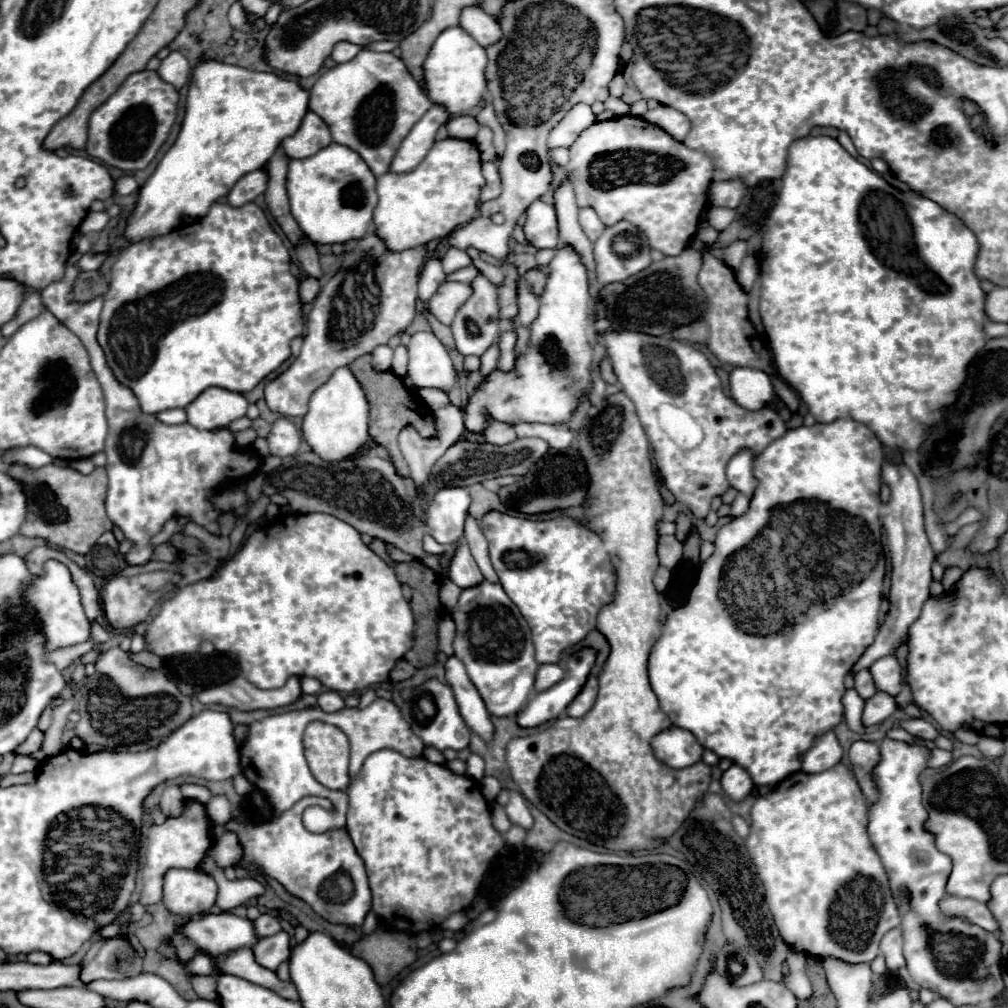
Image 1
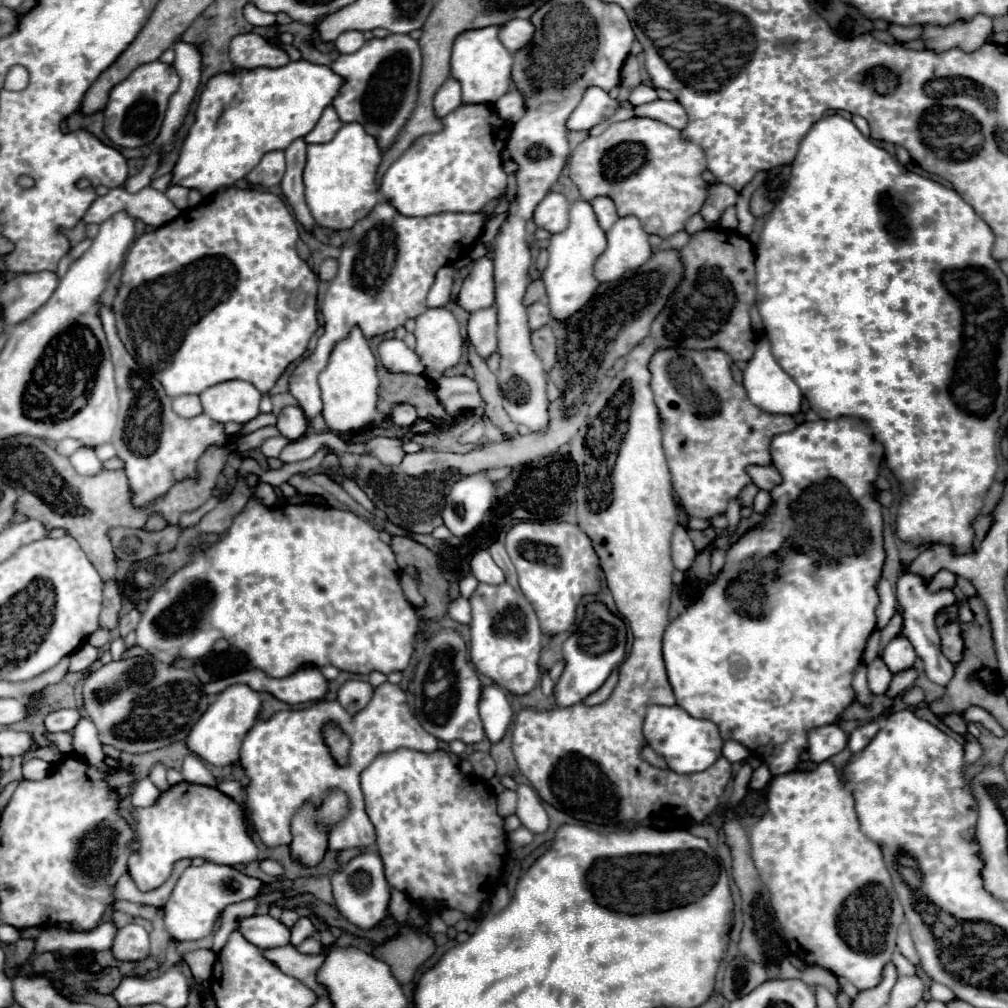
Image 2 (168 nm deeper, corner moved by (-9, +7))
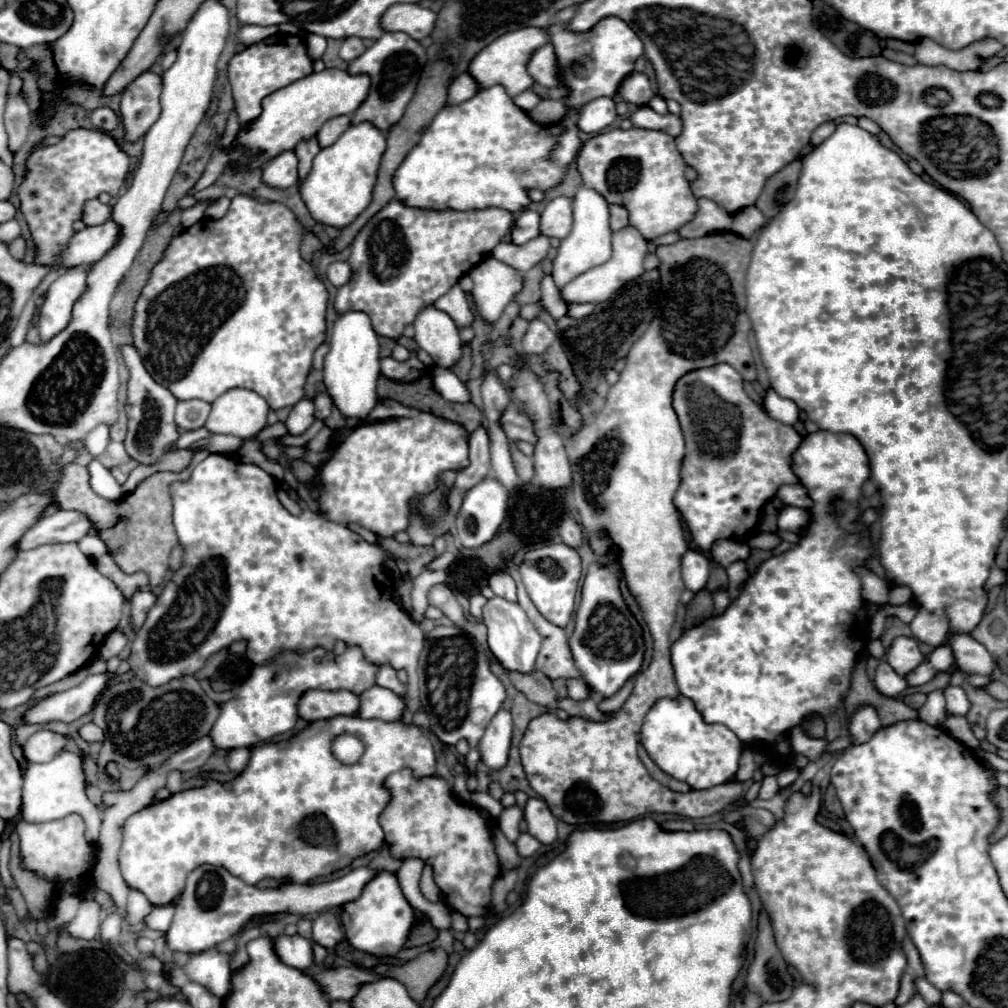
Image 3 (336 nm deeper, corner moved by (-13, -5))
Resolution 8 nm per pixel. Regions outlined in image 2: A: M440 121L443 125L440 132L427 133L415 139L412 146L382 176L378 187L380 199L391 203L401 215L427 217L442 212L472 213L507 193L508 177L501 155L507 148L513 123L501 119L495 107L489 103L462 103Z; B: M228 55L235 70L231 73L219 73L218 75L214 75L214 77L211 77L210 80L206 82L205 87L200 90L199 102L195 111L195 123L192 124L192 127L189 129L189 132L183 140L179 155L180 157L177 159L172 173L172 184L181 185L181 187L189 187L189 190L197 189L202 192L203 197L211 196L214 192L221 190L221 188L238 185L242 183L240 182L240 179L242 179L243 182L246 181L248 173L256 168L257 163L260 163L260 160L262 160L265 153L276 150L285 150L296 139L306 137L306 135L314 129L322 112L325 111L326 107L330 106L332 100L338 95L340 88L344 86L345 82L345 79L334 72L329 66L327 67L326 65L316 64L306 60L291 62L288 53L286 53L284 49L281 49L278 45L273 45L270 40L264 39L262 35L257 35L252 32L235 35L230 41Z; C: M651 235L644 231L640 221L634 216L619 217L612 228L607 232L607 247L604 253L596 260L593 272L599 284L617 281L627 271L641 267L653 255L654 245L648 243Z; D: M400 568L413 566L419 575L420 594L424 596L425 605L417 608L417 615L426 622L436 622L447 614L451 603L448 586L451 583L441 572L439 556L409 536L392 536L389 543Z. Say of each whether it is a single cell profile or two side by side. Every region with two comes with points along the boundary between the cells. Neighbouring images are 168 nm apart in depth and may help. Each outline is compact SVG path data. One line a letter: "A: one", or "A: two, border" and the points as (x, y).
A: one
B: two, border (290, 62), (288, 61), (275, 68), (257, 66), (249, 70), (235, 70)
C: one
D: one

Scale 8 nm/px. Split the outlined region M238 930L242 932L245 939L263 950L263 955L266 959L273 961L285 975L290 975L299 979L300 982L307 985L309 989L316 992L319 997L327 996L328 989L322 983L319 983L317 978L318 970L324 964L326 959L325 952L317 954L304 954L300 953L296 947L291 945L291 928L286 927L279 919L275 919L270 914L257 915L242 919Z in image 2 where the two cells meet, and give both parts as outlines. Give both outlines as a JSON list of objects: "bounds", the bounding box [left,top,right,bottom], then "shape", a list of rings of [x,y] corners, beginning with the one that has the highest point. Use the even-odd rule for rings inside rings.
[{"bounds":[238,914,291,949],"shape":[[[270,914],[257,915],[242,919],[238,930],[245,939],[259,949],[274,949],[291,944],[291,928]]]},{"bounds":[263,945,328,997],"shape":[[[293,945],[263,950],[266,959],[273,961],[285,975],[299,979],[319,997],[327,996],[328,989],[317,978],[318,970],[326,959],[325,952],[317,954],[300,953]]]}]

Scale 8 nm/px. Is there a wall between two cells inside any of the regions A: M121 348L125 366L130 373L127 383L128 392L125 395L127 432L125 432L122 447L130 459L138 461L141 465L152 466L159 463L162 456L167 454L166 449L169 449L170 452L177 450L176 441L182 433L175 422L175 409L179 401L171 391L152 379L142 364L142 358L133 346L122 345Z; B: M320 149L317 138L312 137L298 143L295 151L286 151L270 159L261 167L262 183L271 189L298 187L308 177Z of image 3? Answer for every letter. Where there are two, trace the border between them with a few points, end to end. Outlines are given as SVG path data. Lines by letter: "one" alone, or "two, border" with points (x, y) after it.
A: one
B: two, border (295, 151), (297, 180), (299, 182)

